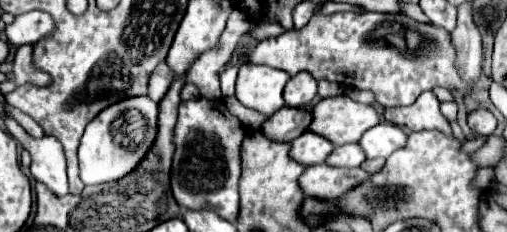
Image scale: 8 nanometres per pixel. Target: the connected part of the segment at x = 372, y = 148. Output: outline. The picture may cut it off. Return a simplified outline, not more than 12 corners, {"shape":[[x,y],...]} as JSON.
{"shape":[[389,121],[365,131],[359,145],[367,159],[387,159],[407,145],[403,127]]}

